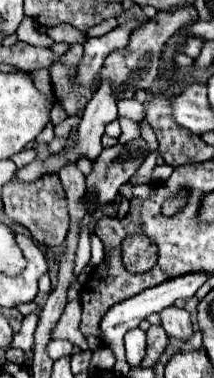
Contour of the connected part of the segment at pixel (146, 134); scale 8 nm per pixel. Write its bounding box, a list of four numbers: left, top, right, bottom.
[138,121,156,151]

